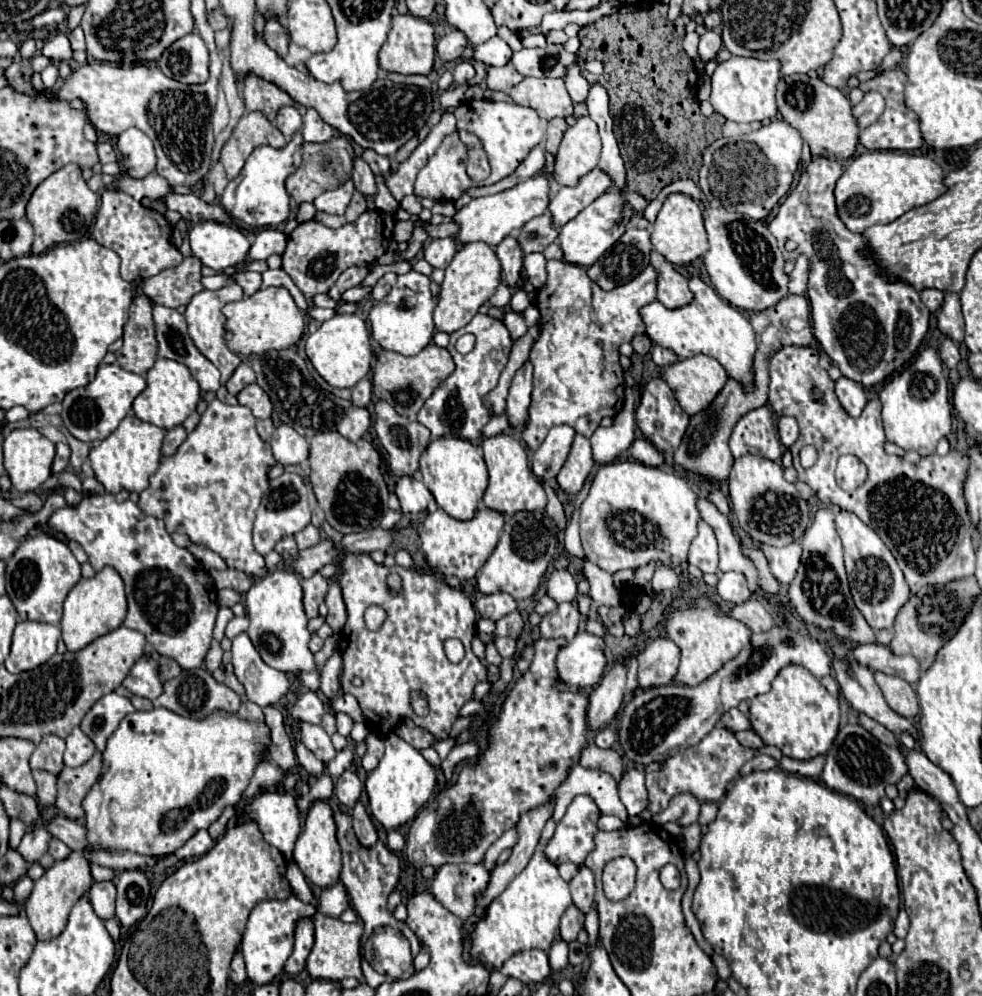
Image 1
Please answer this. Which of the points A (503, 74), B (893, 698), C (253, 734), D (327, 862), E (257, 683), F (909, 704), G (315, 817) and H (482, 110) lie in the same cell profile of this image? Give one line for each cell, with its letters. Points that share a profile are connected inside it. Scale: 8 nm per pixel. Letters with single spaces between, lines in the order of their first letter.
A
B F
C
D G
E
H

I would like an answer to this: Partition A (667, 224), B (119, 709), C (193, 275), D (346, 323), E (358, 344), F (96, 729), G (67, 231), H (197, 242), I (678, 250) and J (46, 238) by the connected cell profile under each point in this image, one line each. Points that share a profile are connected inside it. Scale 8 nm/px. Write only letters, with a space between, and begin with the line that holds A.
A I
B F
C
D E
G J
H

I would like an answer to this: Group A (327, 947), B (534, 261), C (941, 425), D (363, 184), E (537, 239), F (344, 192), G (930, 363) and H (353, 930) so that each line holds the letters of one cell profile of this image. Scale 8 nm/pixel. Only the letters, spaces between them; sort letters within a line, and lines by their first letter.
A H
B
C G
D
E
F

